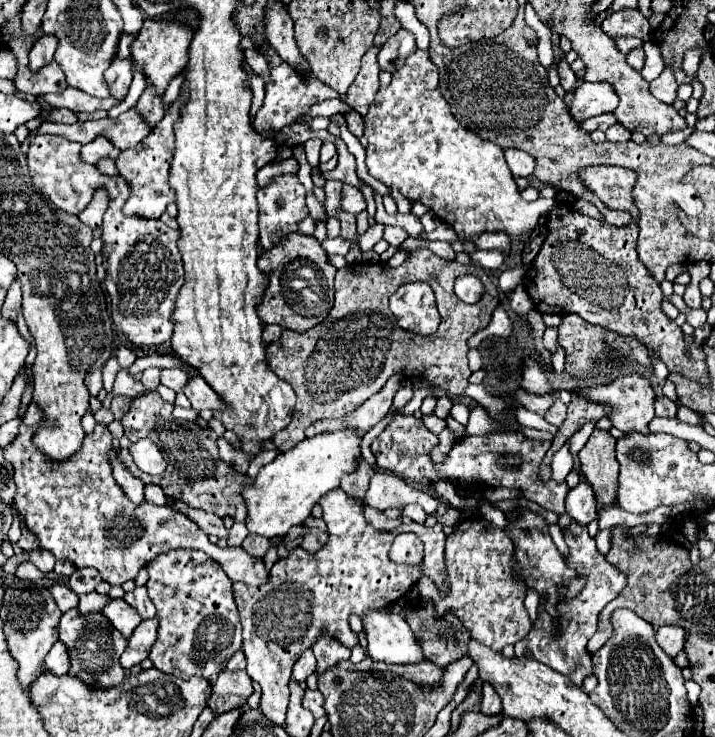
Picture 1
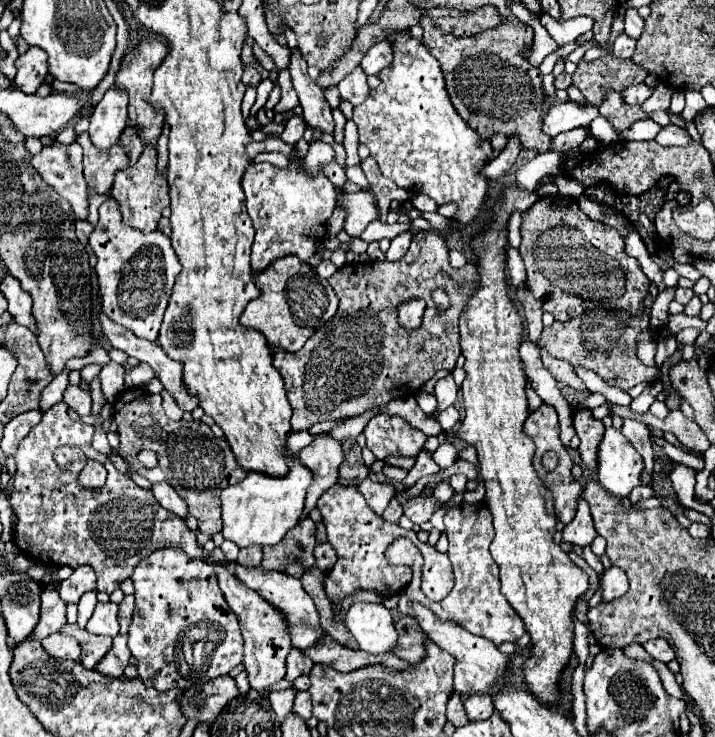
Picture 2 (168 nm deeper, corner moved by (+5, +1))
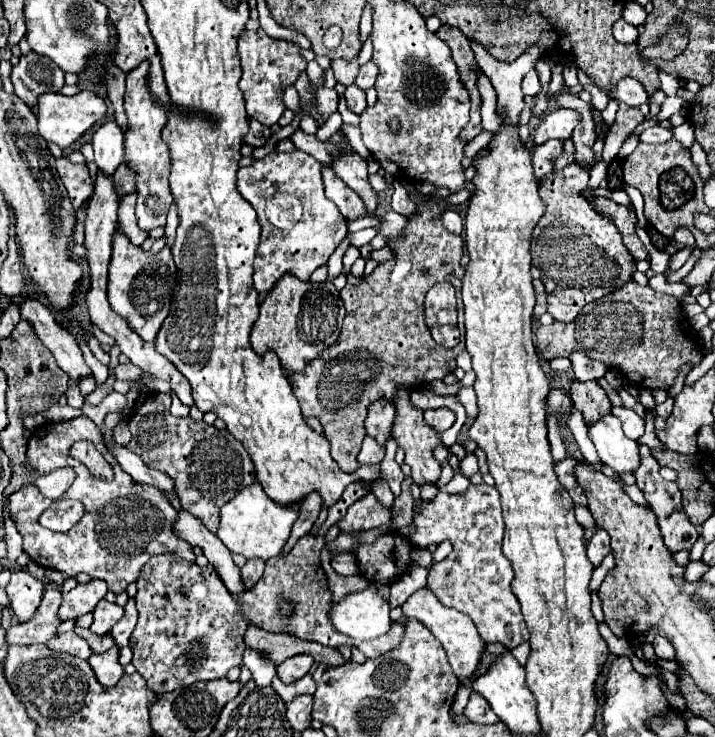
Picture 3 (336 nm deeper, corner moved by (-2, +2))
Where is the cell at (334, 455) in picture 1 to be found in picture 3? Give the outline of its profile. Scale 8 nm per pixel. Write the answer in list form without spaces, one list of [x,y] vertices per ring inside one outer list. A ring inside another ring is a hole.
[[[253,482],[251,486],[239,490],[237,496],[221,508],[221,524],[219,524],[217,536],[233,554],[243,554],[245,558],[269,560],[277,556],[287,544],[291,526],[299,516],[299,508],[301,508],[301,502],[293,502],[287,506],[273,502],[263,492],[261,484]]]

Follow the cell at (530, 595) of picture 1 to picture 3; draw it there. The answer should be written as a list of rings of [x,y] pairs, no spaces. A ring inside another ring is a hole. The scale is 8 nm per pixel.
[[[523,642],[519,646],[515,647],[513,650],[511,650],[512,655],[514,658],[522,665],[524,666],[527,662],[527,659],[529,657],[529,654],[531,652],[531,647],[529,642]]]

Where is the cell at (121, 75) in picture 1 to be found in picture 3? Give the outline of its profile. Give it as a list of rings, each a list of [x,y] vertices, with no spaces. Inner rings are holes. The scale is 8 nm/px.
[[[109,120],[103,126],[99,126],[93,134],[91,144],[95,150],[97,166],[107,174],[113,174],[115,168],[119,166],[119,162],[125,160],[123,130],[119,128],[119,124],[115,120]]]

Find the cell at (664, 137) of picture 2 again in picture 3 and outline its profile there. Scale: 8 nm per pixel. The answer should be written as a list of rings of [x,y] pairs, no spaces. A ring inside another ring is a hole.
[[[659,124],[655,126],[649,126],[647,130],[643,130],[641,134],[641,142],[647,142],[647,144],[665,144],[673,138],[673,132],[669,128],[663,128]]]

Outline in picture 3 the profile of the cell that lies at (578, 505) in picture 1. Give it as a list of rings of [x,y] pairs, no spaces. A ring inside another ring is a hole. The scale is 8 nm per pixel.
[[[595,526],[595,532],[593,532],[593,536],[591,536],[589,544],[587,544],[587,556],[589,556],[589,560],[595,566],[599,566],[603,556],[609,554],[609,552],[611,552],[611,546],[609,546],[607,532],[601,526]]]

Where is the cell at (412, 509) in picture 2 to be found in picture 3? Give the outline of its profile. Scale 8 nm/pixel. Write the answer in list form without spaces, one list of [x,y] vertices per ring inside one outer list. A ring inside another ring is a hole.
[[[487,484],[469,486],[465,494],[439,492],[433,502],[417,502],[419,510],[413,514],[417,534],[411,538],[411,544],[425,548],[427,544],[439,544],[445,538],[453,544],[453,550],[445,560],[431,564],[427,588],[433,588],[443,606],[467,614],[485,642],[501,642],[509,650],[527,642],[529,632],[519,602],[511,592],[513,568],[501,552],[503,516],[497,488]]]

